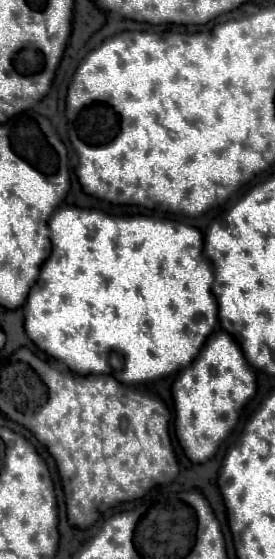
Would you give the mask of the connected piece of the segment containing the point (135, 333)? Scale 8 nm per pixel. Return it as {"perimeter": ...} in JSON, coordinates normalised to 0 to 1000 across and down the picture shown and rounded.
{"perimeter":[[[233,369],[196,377],[196,385],[175,395],[175,406],[182,406],[189,453],[145,478],[138,503],[102,528],[102,542],[87,546],[95,599],[124,610],[124,617],[145,628],[196,639],[204,646],[225,646],[276,671],[407,671],[415,653],[422,653],[422,682],[451,689],[495,689],[495,685],[531,685],[531,682],[604,674],[618,667],[640,667],[684,657],[684,649],[713,642],[742,610],[756,606],[756,599],[771,596],[785,581],[785,535],[771,528],[778,488],[771,488],[771,474],[756,470],[756,463],[735,456],[742,431],[720,410],[684,406],[647,395],[618,395],[618,392],[575,392],[575,388],[531,388],[531,385],[422,388],[422,385],[385,385],[371,377],[276,374],[273,369]]]}

